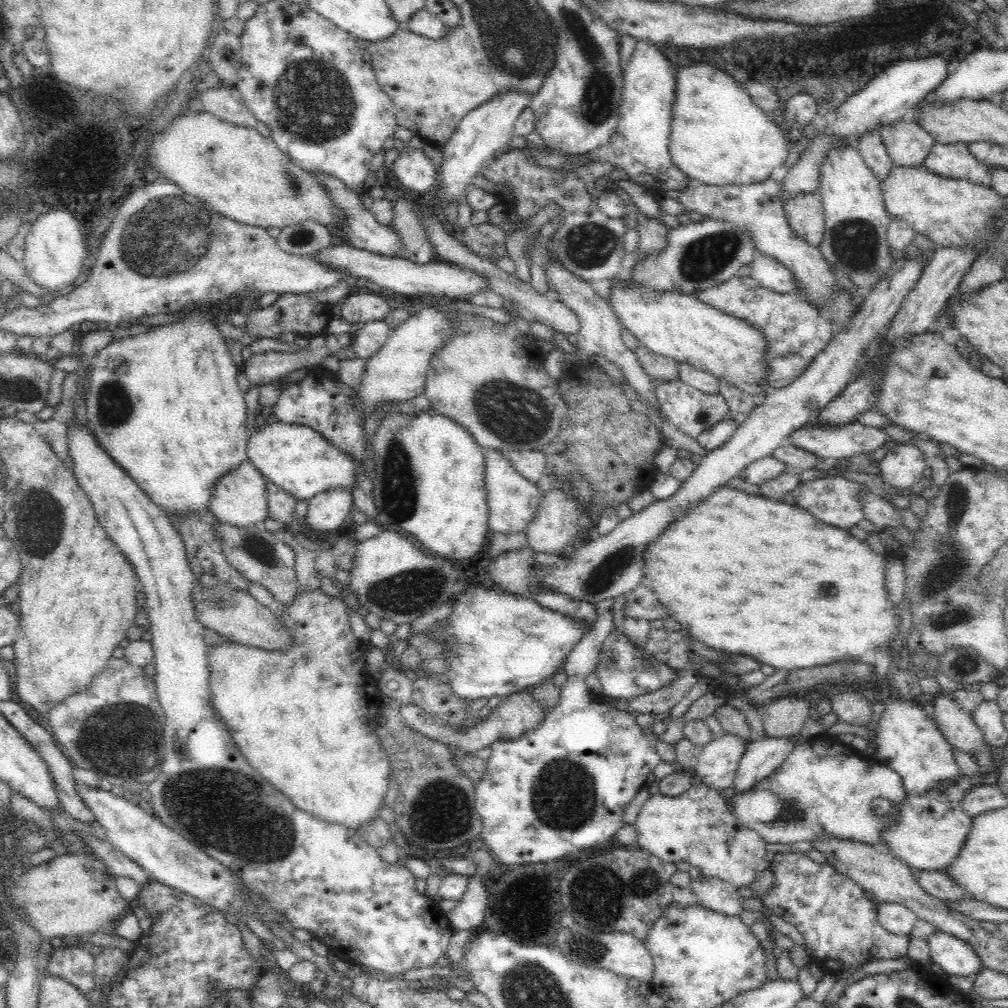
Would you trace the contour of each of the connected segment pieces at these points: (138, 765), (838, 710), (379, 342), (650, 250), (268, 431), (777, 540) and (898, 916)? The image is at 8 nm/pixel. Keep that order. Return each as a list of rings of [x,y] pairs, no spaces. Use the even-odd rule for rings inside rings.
[[[120,653],[111,657],[102,672],[92,678],[92,682],[80,694],[72,694],[56,704],[48,715],[56,744],[75,767],[81,767],[101,775],[138,776],[150,772],[165,758],[165,738],[163,727],[166,718],[157,697],[154,677],[146,677],[142,667],[130,664]]]
[[[857,690],[844,691],[829,698],[831,712],[836,714],[839,720],[854,726],[866,727],[872,720],[871,702]]]
[[[384,320],[366,322],[352,334],[352,350],[358,358],[368,359],[386,344],[390,332],[391,328]]]
[[[640,212],[634,216],[632,224],[640,237],[638,251],[644,252],[646,255],[657,254],[658,256],[658,252],[664,250],[664,246],[668,242],[669,229],[656,219],[649,219]]]
[[[278,421],[266,424],[257,431],[251,431],[247,440],[247,458],[262,473],[265,479],[289,492],[297,500],[308,500],[324,490],[344,488],[352,490],[356,486],[357,464],[355,458],[347,452],[342,452],[331,442],[328,442],[319,432],[304,424],[286,424]]]
[[[720,486],[708,498],[704,498],[694,508],[686,510],[670,527],[662,532],[660,538],[648,542],[642,552],[642,569],[644,576],[651,580],[656,600],[670,611],[670,616],[687,630],[696,642],[706,644],[714,650],[724,650],[733,655],[744,655],[755,658],[761,664],[776,668],[796,670],[838,663],[844,656],[852,660],[860,660],[867,650],[887,646],[895,638],[900,626],[900,616],[896,614],[896,606],[888,598],[884,586],[886,560],[882,555],[874,553],[865,541],[856,539],[850,532],[825,524],[817,520],[807,510],[780,500],[772,500],[760,494],[750,495],[742,490]]]
[[[896,902],[878,903],[877,919],[888,932],[907,936],[918,920],[909,908]]]

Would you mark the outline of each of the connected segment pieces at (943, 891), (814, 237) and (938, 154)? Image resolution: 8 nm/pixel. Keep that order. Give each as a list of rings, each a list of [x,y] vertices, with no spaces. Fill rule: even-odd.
[[[911,870],[926,893],[939,898],[941,901],[956,902],[962,898],[970,898],[970,894],[954,883],[952,877],[944,871]]]
[[[818,192],[798,194],[784,202],[785,217],[796,234],[808,245],[818,247],[825,234],[822,196]]]
[[[935,142],[932,145],[932,150],[928,152],[928,156],[925,158],[923,165],[938,176],[945,176],[954,180],[961,178],[974,184],[982,184],[990,187],[990,167],[978,162],[976,157],[968,150],[965,143],[940,144]]]

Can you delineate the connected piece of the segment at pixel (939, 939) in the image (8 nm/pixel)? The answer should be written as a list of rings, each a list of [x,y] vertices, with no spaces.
[[[936,931],[926,938],[931,954],[931,965],[940,967],[940,970],[949,975],[968,976],[974,978],[977,972],[984,966],[981,965],[980,957],[967,942],[952,936],[946,932]]]

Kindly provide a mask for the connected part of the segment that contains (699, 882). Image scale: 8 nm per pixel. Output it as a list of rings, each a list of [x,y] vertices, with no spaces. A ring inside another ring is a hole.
[[[702,877],[690,882],[690,890],[696,894],[699,904],[714,912],[739,916],[744,908],[738,889],[729,882],[714,877]]]

